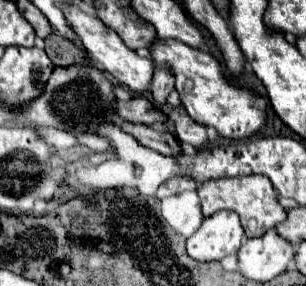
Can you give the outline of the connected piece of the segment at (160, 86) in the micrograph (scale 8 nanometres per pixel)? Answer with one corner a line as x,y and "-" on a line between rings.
158,68
158,70
154,72
150,90
152,90
152,96
154,96
154,104
156,104
156,106
166,104
168,94
174,90
174,76
170,76
170,72
166,72
164,68

